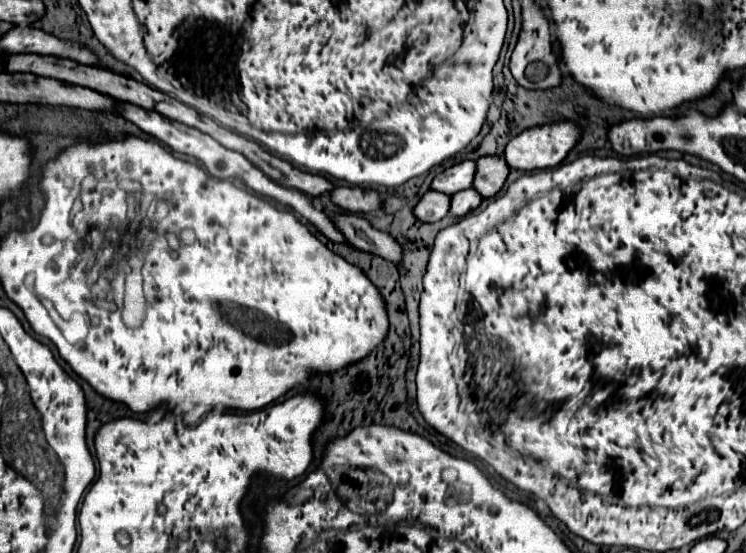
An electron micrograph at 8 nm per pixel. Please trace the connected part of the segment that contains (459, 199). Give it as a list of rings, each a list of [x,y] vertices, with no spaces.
[[[469,188],[469,190],[461,190],[457,194],[451,196],[451,208],[449,208],[449,214],[457,216],[457,218],[463,218],[465,214],[469,214],[471,210],[475,210],[479,204],[481,204],[481,196]]]

